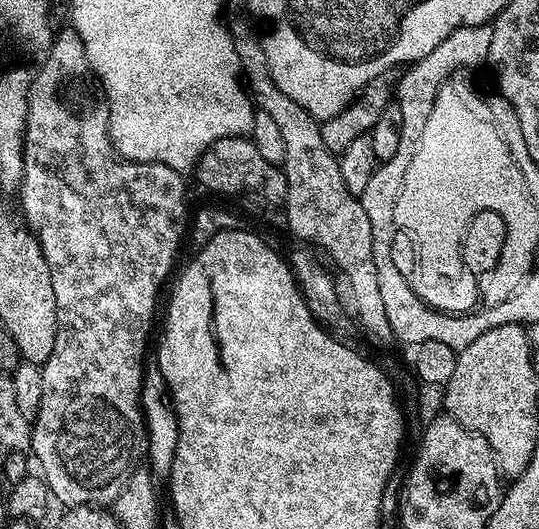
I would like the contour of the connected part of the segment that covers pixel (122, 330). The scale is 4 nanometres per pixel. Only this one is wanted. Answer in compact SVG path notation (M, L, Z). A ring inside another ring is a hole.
M68 27L55 34L49 45L42 64L35 70L32 85L28 89L28 110L26 111L26 129L24 131L24 170L18 190L20 209L23 220L29 229L35 232L40 241L42 255L46 259L50 271L50 283L54 285L56 300L56 318L58 327L54 335L54 351L50 351L50 359L42 362L44 369L40 373L40 406L36 409L36 417L32 421L31 452L36 452L40 460L39 472L48 485L49 494L61 501L64 507L73 505L93 505L95 503L111 503L115 501L118 491L126 483L126 479L137 468L136 461L146 449L146 426L140 404L140 387L144 383L144 348L148 345L148 332L152 329L152 316L156 313L156 296L160 293L160 284L168 277L172 269L172 260L180 249L180 236L185 236L186 222L190 217L188 205L184 202L184 181L181 170L171 169L163 163L153 161L126 161L112 147L108 138L108 103L99 92L92 90L93 78L86 59L86 47L77 35L75 28Z

